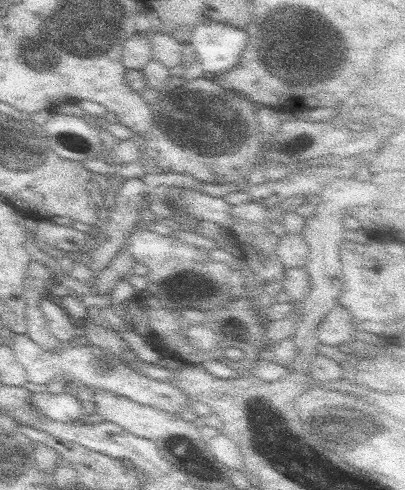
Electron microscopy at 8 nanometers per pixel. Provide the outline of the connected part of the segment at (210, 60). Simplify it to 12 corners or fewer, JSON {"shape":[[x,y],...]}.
{"shape":[[201,22],[190,36],[203,74],[233,70],[249,44],[247,30]]}

